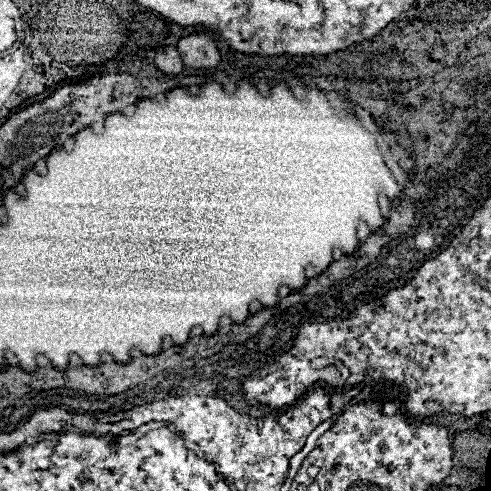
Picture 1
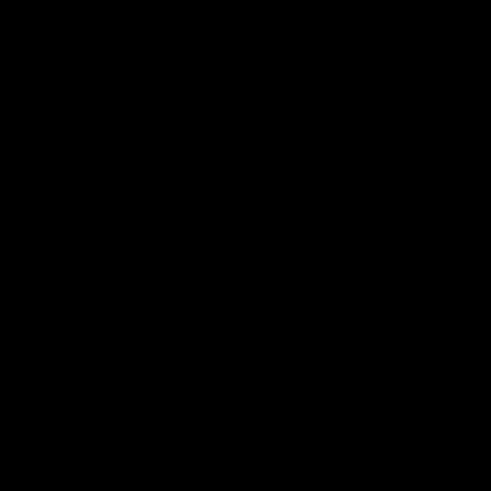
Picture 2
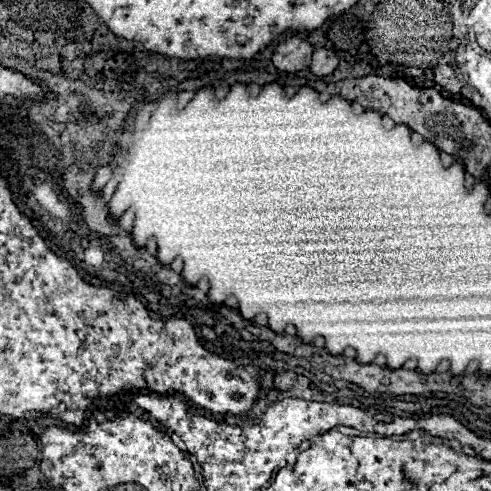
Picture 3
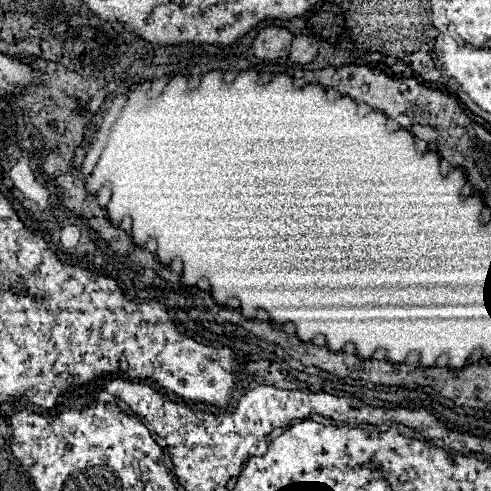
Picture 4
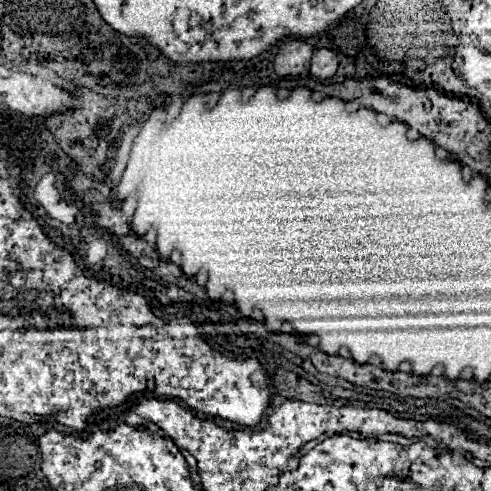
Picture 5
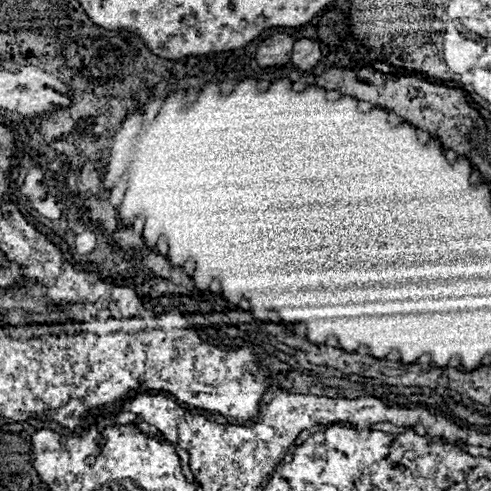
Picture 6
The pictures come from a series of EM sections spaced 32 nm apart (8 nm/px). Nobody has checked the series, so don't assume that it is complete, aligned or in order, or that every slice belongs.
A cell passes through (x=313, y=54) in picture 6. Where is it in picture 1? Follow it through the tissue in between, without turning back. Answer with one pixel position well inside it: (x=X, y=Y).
(x=167, y=60)

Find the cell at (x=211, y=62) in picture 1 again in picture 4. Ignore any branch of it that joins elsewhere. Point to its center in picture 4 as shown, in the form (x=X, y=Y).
(x=275, y=42)

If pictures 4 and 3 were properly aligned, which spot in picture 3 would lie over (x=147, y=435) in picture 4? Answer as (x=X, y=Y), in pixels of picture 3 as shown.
(x=176, y=451)

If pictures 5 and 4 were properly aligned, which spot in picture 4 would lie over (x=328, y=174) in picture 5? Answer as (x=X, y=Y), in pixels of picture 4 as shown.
(x=305, y=161)

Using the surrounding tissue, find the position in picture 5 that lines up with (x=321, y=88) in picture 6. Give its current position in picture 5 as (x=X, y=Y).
(x=338, y=99)

